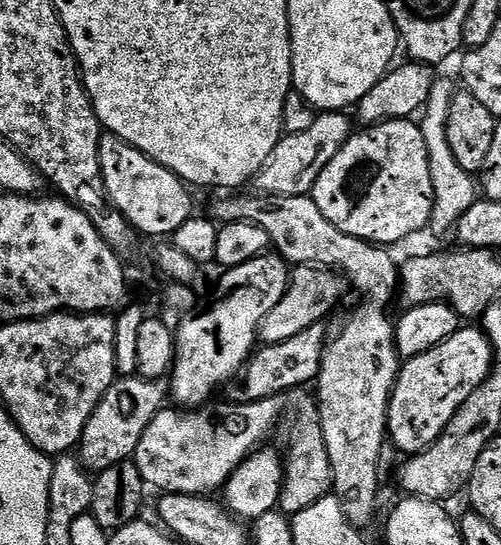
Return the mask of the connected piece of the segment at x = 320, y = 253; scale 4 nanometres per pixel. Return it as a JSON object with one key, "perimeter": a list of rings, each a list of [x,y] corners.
{"perimeter":[[[251,191],[252,193],[241,192],[239,195],[220,195],[216,202],[212,205],[210,210],[211,216],[217,222],[227,223],[229,221],[249,221],[258,227],[262,227],[262,231],[268,233],[268,240],[271,248],[275,250],[279,256],[283,257],[285,261],[291,263],[293,266],[310,265],[313,267],[327,267],[329,270],[335,271],[337,274],[344,273],[343,280],[353,285],[358,292],[364,296],[364,302],[356,309],[356,314],[345,323],[340,329],[340,334],[333,336],[331,340],[325,344],[324,358],[320,364],[320,376],[314,382],[314,396],[316,404],[320,406],[320,422],[322,423],[322,435],[326,439],[326,451],[330,451],[330,467],[332,468],[332,488],[334,495],[340,500],[344,507],[344,513],[352,520],[352,524],[357,527],[365,527],[372,521],[372,516],[376,513],[376,488],[380,485],[380,452],[384,449],[384,441],[386,445],[386,434],[388,431],[388,401],[392,397],[392,389],[396,385],[396,377],[400,374],[400,367],[402,358],[396,352],[396,327],[393,318],[388,318],[387,305],[394,301],[398,293],[398,265],[397,262],[392,262],[392,257],[387,248],[377,247],[367,241],[359,241],[356,237],[346,235],[342,231],[338,231],[338,227],[334,227],[334,223],[330,223],[330,219],[326,219],[326,215],[322,215],[322,211],[318,211],[318,203],[314,203],[311,196],[295,197],[294,195],[270,195],[269,193],[261,193],[259,191]]]}

